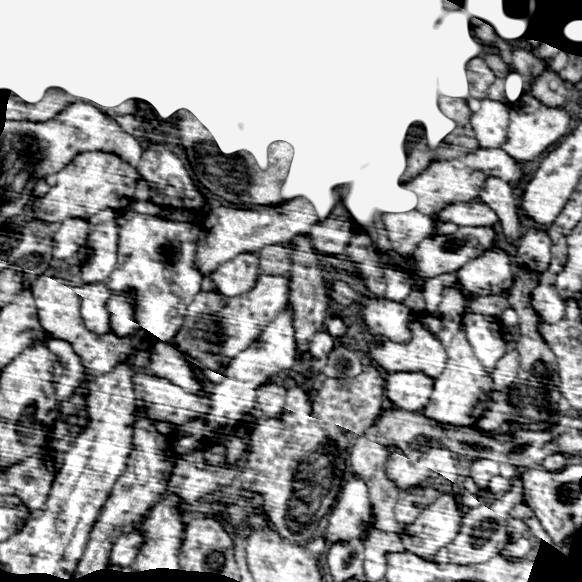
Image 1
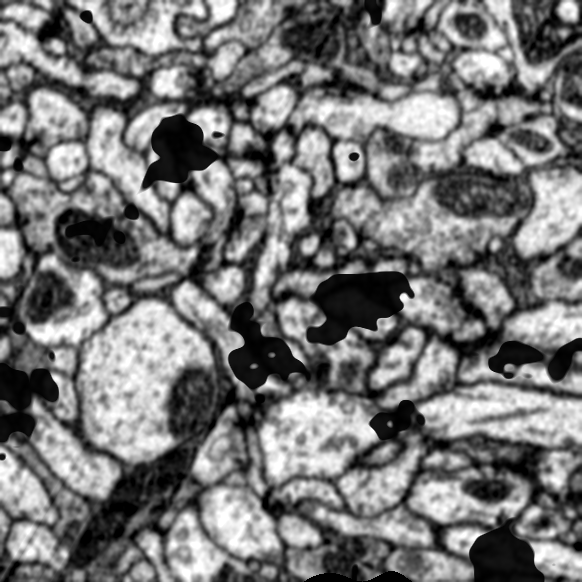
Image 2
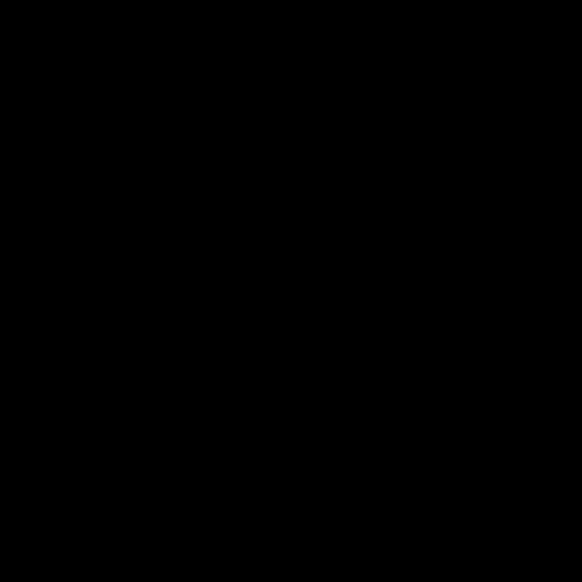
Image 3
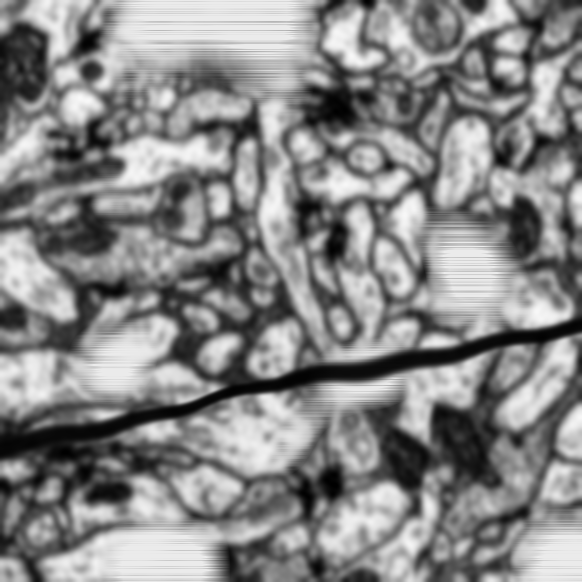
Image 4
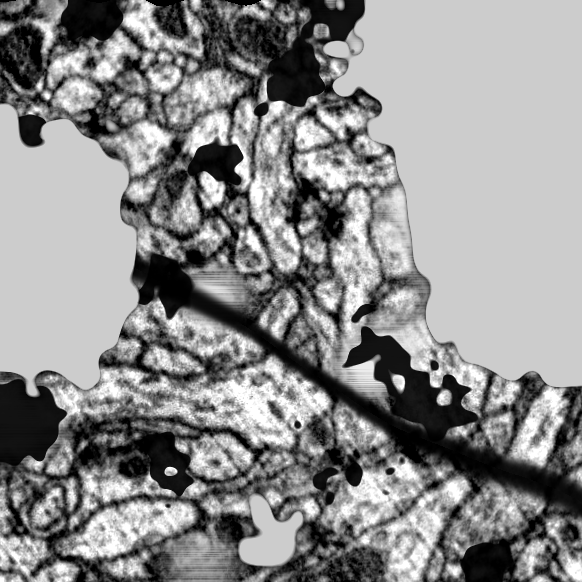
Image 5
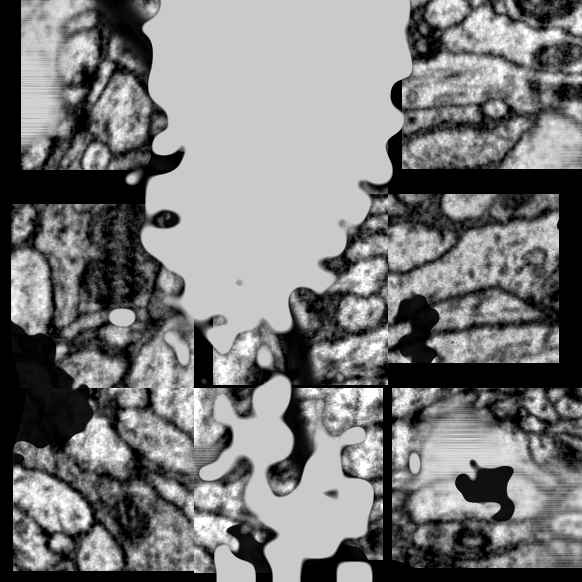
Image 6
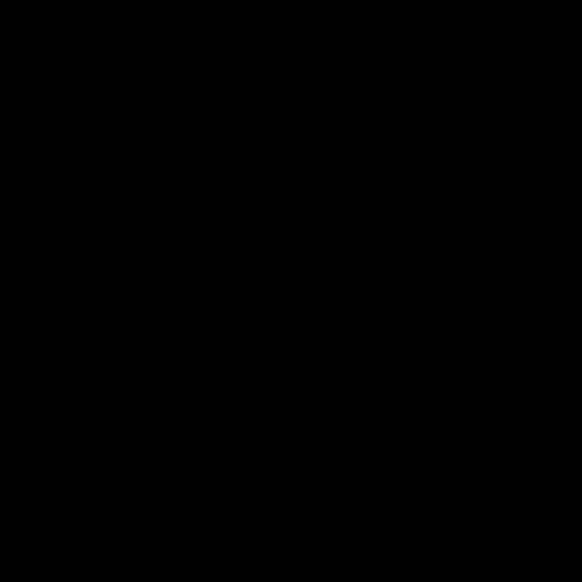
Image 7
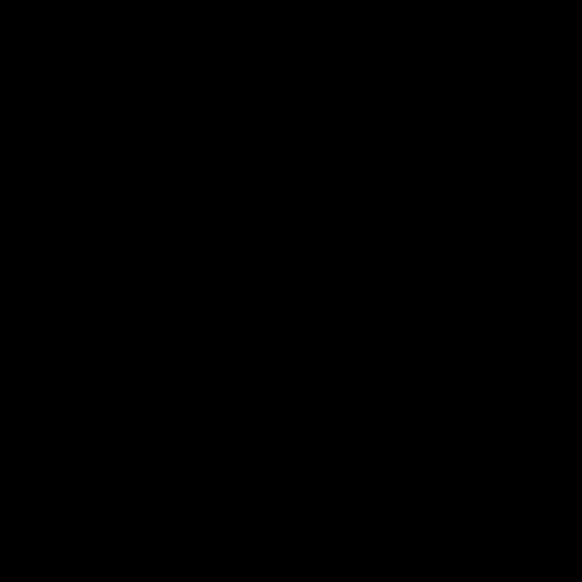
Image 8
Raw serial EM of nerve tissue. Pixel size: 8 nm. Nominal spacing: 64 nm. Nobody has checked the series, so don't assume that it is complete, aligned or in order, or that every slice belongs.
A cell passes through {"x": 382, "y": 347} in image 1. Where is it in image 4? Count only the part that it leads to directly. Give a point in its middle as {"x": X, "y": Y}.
{"x": 246, "y": 178}

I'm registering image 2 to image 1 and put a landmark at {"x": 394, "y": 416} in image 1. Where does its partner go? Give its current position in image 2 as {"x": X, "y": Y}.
{"x": 375, "y": 169}

